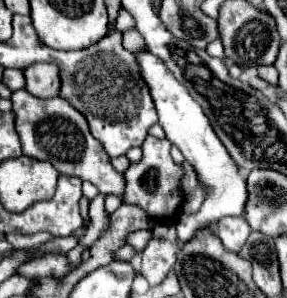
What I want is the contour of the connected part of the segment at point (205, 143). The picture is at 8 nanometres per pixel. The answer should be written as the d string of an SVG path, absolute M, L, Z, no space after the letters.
M150 51L140 53L138 61L140 61L142 77L148 83L152 99L156 103L160 125L166 131L166 139L172 141L182 151L186 161L196 169L198 181L206 191L206 199L200 211L194 215L184 215L176 225L178 237L182 241L188 241L194 235L194 231L202 225L214 225L226 215L244 215L244 207L248 199L246 177L240 173L238 165L234 163L234 159L228 155L226 147L214 133L208 117L202 113L202 107L190 97L190 93L186 93L186 87L180 81L174 81L174 75Z

